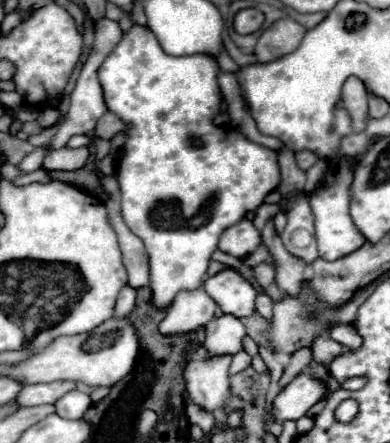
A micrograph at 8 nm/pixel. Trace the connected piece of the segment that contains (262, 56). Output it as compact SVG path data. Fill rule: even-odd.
M292 19L276 21L258 39L258 45L254 49L258 63L270 63L292 53L304 39L304 33L306 29Z

